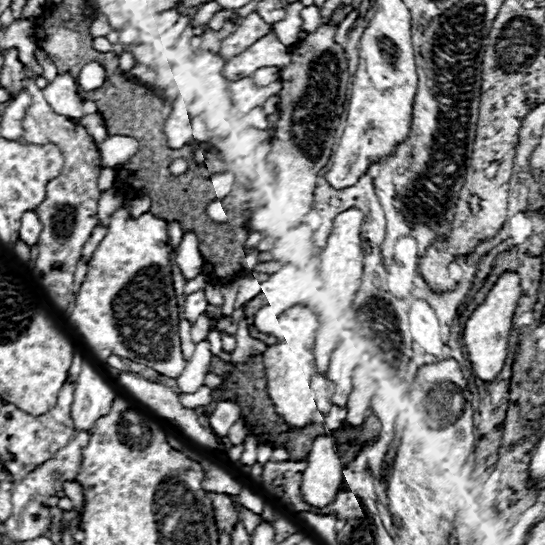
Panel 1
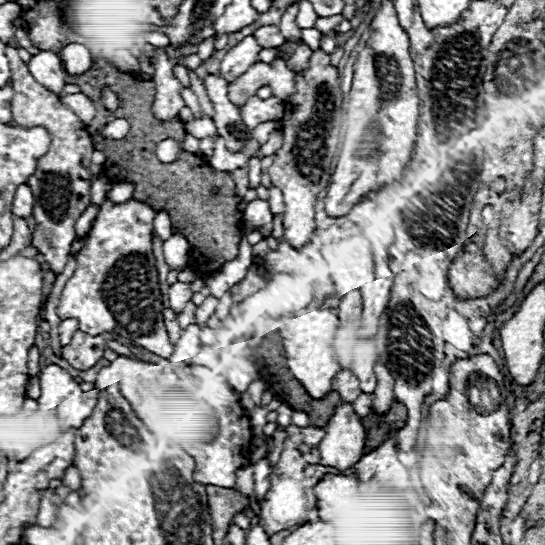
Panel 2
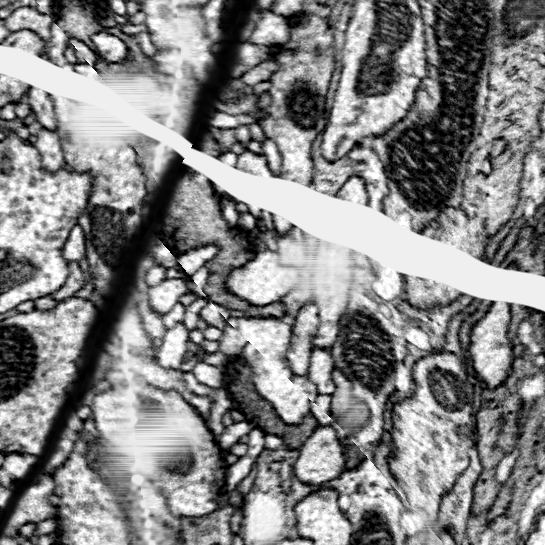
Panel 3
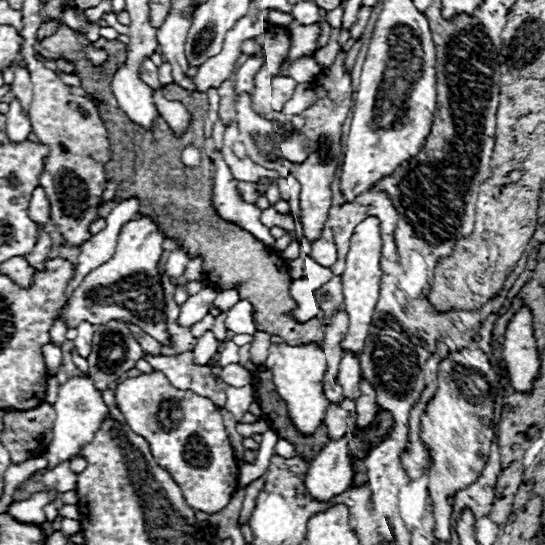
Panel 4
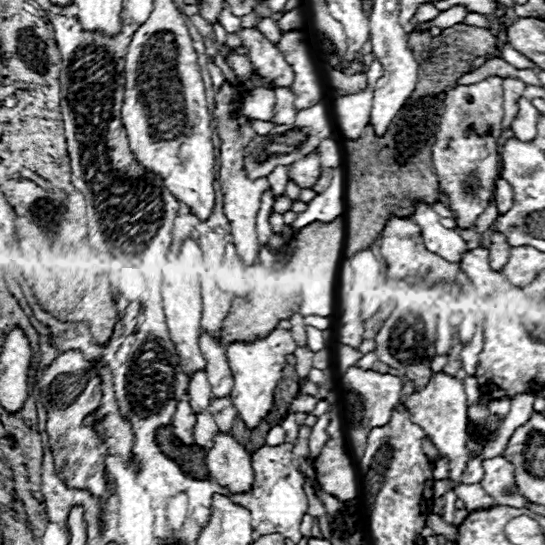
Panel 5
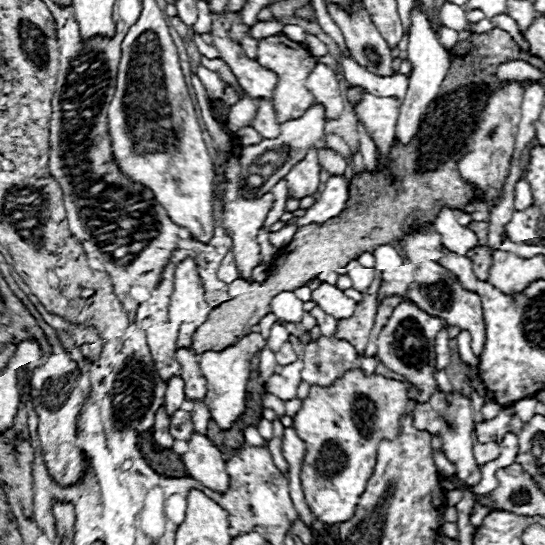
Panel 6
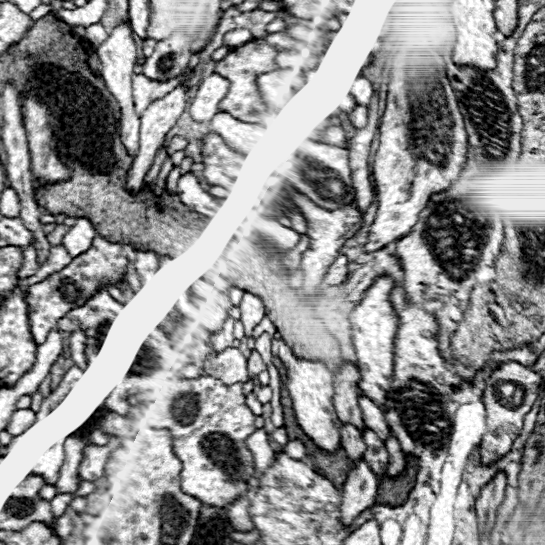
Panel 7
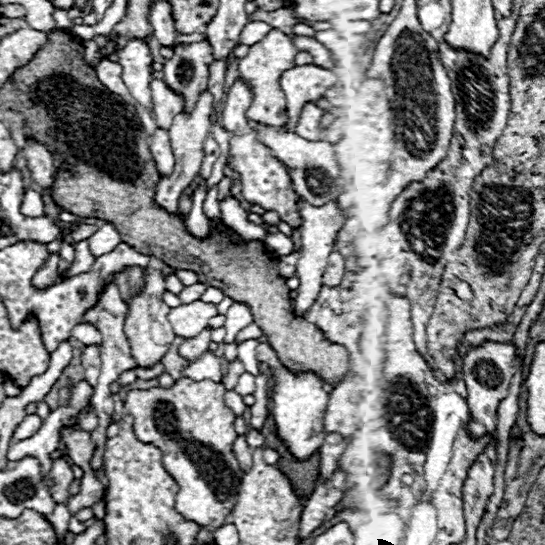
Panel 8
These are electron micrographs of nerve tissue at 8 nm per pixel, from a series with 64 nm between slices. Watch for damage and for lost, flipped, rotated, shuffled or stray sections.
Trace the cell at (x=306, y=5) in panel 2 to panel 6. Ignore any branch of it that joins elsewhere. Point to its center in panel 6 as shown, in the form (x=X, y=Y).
(x=217, y=3)

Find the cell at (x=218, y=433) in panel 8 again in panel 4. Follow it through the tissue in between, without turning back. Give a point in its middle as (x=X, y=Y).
(x=187, y=433)

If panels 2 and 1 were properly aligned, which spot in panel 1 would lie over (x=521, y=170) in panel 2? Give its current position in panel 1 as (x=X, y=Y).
(x=514, y=159)

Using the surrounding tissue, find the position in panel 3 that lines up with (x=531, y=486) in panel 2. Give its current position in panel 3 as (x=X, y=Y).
(x=495, y=491)

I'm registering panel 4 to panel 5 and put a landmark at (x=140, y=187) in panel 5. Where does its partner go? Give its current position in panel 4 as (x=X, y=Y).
(x=420, y=176)

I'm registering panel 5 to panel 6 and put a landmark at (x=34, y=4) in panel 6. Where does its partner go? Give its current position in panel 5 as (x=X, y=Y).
(x=30, y=7)

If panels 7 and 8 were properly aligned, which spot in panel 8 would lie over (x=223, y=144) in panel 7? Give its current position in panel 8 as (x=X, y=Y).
(x=259, y=152)

